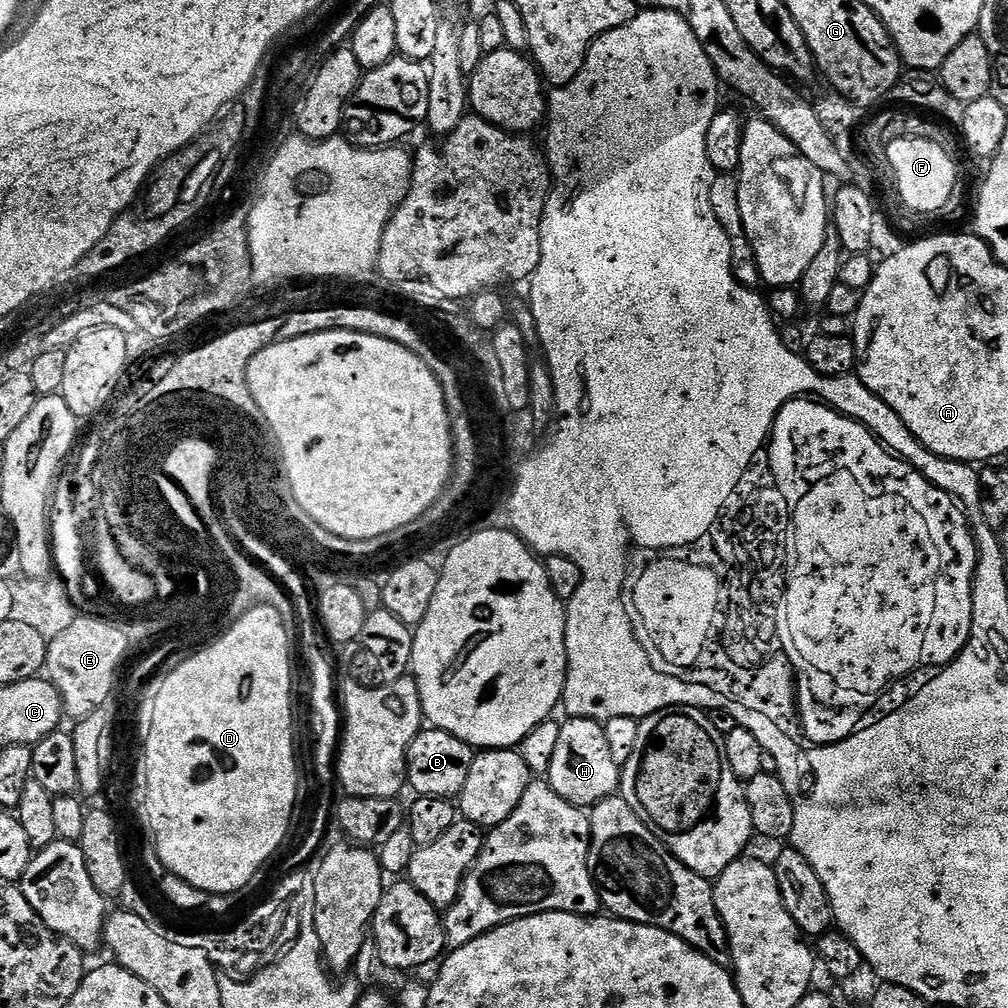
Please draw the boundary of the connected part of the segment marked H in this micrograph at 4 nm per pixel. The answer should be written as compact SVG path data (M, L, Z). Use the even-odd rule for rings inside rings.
M572 718L567 722L561 723L558 746L550 761L546 783L559 796L566 798L566 802L576 808L588 810L608 796L617 795L622 768L614 762L614 754L610 754L610 745L604 737L604 725L601 721Z

